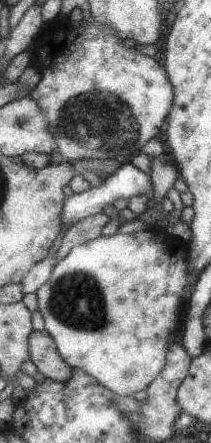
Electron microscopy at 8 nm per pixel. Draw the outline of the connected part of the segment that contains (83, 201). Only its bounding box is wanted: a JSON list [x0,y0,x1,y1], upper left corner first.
[61,162,153,227]

